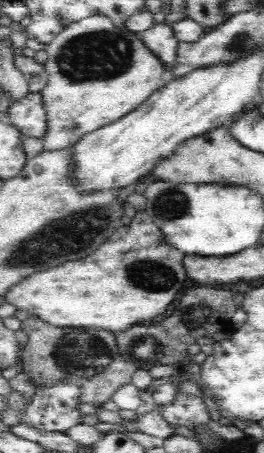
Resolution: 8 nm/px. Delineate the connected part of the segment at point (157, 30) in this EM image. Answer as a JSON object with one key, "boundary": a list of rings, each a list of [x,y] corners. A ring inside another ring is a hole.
{"boundary":[[[164,21],[160,24],[153,23],[151,28],[141,31],[138,35],[143,39],[145,46],[163,60],[167,69],[174,63],[179,41],[173,32],[173,25]]]}

